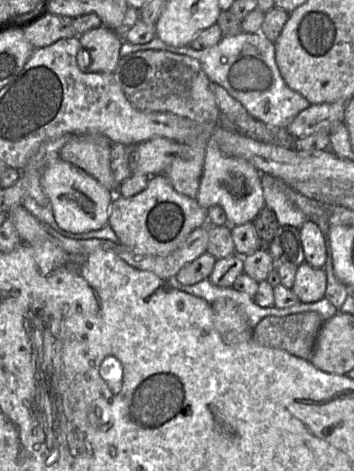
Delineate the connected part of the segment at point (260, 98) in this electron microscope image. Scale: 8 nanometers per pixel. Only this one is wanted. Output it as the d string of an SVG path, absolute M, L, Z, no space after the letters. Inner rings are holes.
M241 32L235 36L222 37L214 46L196 51L190 46L173 47L165 44L157 36L145 44L123 41L119 55L127 56L142 50L168 51L197 59L208 78L221 87L255 120L273 130L285 130L287 125L311 104L285 83L275 60L275 45L259 33Z

